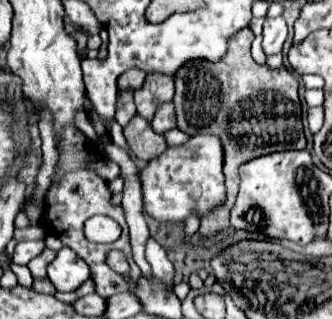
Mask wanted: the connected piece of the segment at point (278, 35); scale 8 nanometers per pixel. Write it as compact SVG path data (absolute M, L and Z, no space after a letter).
M277 16L273 20L265 20L263 24L263 50L267 56L279 54L283 50L287 38L287 26L283 16Z

